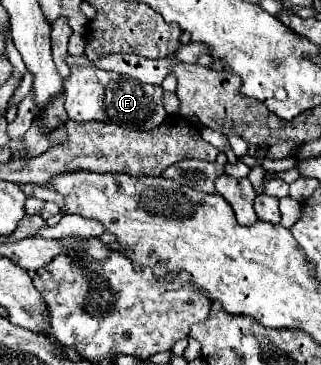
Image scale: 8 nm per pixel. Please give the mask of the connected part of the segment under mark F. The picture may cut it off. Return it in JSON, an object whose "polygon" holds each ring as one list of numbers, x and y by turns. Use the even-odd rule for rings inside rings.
{"polygon":[[73,66,71,78,65,84,65,110,71,120,87,122,115,122,117,126,131,130,153,130,165,118,163,108,163,88,143,84,139,80,121,76,117,72,107,72,97,66]]}

